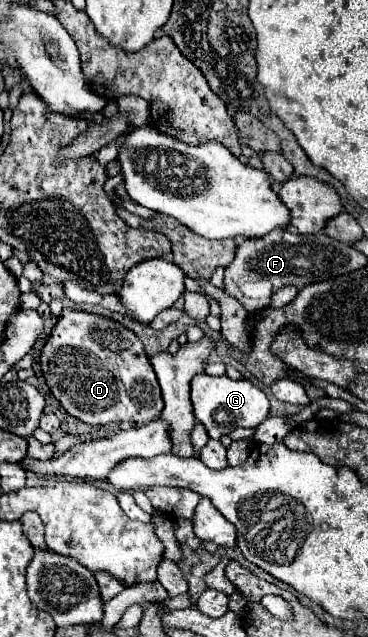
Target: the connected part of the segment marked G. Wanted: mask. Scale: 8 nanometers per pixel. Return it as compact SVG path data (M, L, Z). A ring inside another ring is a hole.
M206 372L196 374L192 378L192 404L194 404L194 416L200 424L206 426L208 436L214 440L220 440L220 436L230 434L236 426L242 428L256 428L268 418L270 402L268 396L250 380L232 380L226 374L224 376L210 376Z

